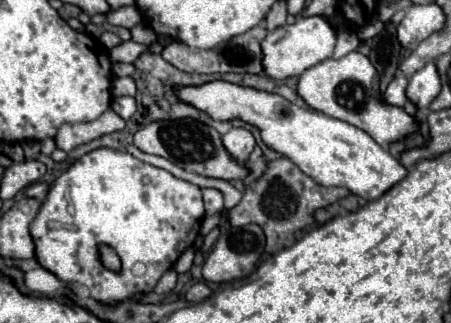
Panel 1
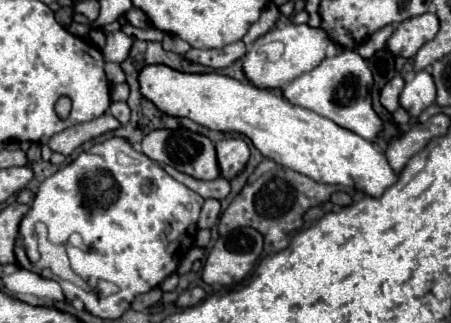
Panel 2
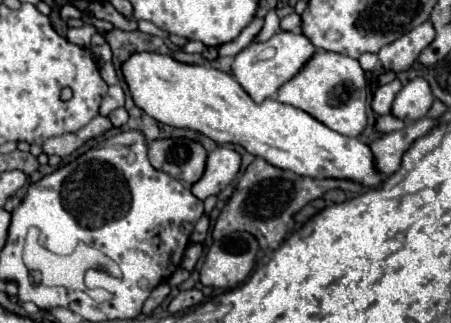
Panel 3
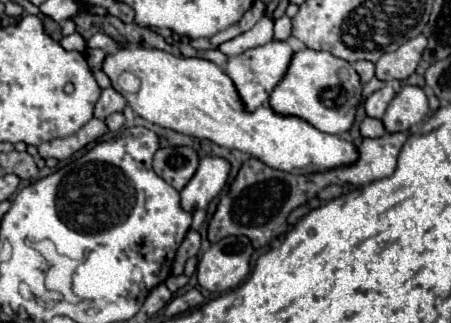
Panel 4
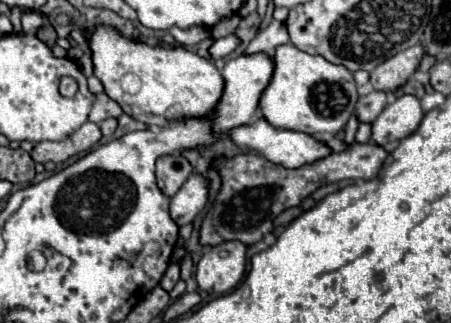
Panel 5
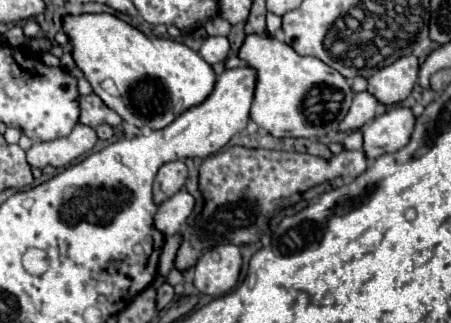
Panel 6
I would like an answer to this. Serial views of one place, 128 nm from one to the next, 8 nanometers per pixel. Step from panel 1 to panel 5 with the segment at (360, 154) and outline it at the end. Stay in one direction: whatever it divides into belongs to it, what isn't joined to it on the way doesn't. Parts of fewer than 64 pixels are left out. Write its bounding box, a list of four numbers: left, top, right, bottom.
[86,26,330,168]

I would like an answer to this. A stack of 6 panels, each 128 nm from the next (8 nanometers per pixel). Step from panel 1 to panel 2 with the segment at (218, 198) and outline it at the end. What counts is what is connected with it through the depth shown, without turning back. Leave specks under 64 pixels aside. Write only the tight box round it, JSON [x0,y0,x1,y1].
[198,200,220,230]

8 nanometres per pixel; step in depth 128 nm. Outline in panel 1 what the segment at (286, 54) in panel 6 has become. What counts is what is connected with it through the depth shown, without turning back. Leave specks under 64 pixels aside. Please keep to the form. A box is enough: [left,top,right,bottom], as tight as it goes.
[296,52,418,146]

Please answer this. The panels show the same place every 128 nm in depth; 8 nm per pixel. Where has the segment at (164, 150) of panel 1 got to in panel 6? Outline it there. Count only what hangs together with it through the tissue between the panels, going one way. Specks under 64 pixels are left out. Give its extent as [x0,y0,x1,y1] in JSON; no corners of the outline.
[152,160,188,204]

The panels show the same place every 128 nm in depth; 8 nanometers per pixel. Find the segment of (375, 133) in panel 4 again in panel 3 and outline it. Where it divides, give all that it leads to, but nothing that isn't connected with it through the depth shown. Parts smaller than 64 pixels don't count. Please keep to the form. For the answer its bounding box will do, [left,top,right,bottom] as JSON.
[374,114,404,134]

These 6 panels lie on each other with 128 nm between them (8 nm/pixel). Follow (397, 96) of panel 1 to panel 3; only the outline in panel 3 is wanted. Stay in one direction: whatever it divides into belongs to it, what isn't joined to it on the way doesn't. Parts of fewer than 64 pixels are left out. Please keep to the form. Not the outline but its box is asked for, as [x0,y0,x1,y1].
[372,80,402,114]

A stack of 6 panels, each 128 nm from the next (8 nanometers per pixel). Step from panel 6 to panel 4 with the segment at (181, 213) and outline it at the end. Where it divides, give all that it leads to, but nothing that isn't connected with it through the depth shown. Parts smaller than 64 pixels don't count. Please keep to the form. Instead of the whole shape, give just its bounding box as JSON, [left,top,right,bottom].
[180,156,230,212]

